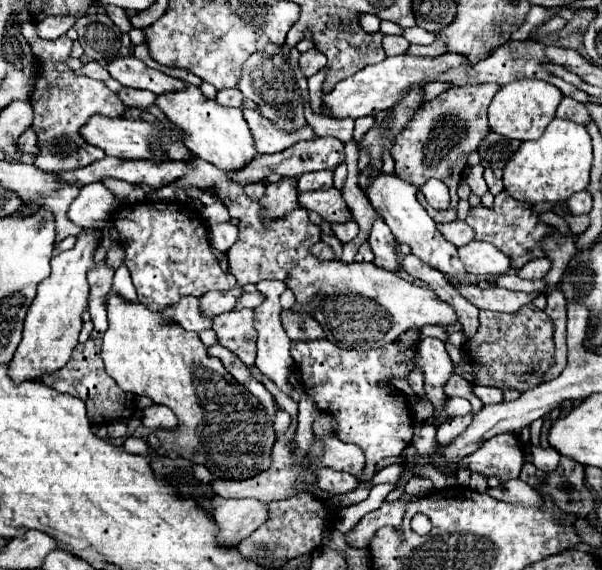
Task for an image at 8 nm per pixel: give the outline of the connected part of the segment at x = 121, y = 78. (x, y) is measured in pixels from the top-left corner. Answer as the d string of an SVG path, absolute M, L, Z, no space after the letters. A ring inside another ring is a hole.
M117 57L107 65L107 71L123 87L147 89L147 91L153 91L155 95L177 91L177 89L183 89L185 85L181 79L173 79L157 69L151 69L135 57Z

